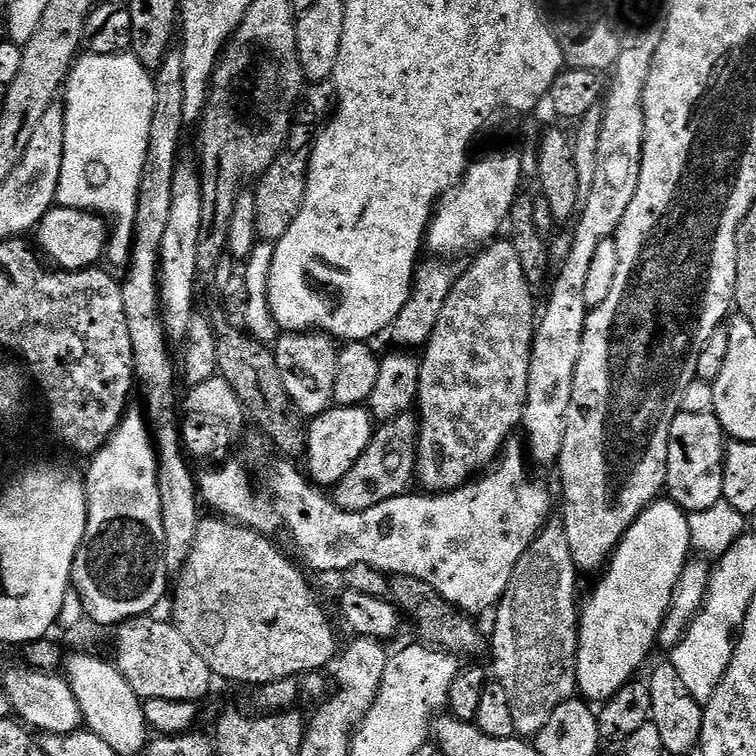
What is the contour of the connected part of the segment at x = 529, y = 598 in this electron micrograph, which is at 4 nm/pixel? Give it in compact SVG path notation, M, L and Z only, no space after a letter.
M549 519L534 542L518 558L514 574L502 594L500 603L494 609L496 625L490 632L490 655L492 668L496 671L495 683L506 690L510 698L510 718L514 720L516 736L535 738L550 719L550 714L564 700L574 696L574 641L578 631L578 596L576 600L576 575L578 569L570 554L570 542L566 542L564 521Z

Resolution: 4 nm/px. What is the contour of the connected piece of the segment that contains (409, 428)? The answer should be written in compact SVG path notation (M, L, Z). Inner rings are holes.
M403 412L398 418L379 425L373 431L370 446L350 466L350 474L334 485L334 503L343 512L361 512L370 510L370 506L378 506L378 502L386 502L395 496L403 496L409 491L408 483L412 475L418 472L416 466L416 438L418 420L412 412Z

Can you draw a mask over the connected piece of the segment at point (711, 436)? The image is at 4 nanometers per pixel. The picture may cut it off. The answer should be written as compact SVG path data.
M681 411L679 414L673 415L672 425L668 427L668 449L666 450L666 496L672 503L677 504L679 508L684 509L685 513L696 511L710 510L715 503L723 501L722 494L722 470L724 469L724 450L726 447L726 437L724 431L720 428L718 418L713 416L711 411L706 413L686 413Z

